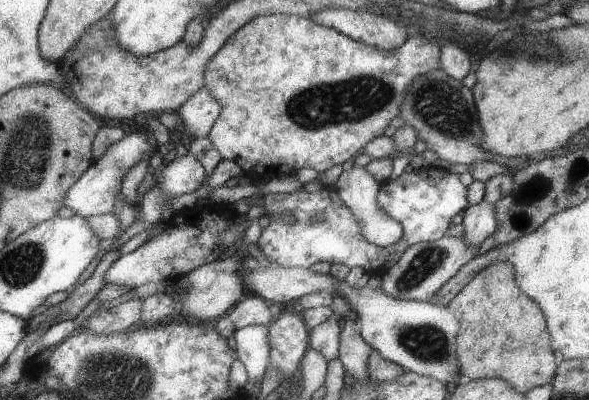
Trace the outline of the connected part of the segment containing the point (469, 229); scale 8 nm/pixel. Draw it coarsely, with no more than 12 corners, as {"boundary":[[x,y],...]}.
{"boundary":[[495,205],[463,210],[463,243],[480,246],[495,231]]}

